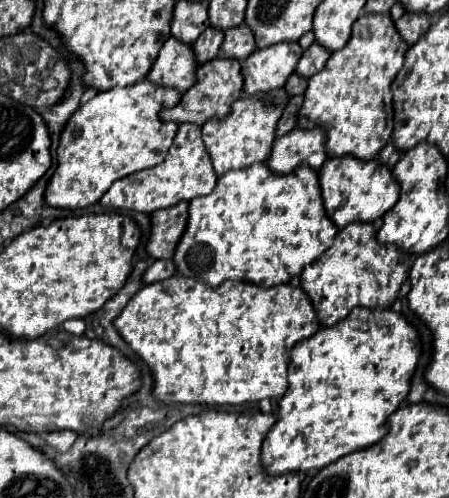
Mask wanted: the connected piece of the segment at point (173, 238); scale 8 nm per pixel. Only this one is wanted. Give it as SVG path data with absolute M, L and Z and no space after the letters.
M183 200L151 216L153 228L147 242L147 252L151 254L151 258L157 260L173 258L179 238L183 236L183 230L187 226L187 210L189 210L189 202Z

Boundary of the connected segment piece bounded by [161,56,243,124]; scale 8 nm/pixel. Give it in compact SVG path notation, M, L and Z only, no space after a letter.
M217 56L209 62L203 62L197 70L197 82L183 94L181 102L173 108L167 108L161 112L163 122L193 122L193 124L205 124L209 118L225 116L231 110L231 104L243 94L243 74L241 74L241 62Z

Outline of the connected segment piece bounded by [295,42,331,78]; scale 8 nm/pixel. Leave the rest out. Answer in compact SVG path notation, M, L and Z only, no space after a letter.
M311 44L305 52L303 52L303 56L301 56L301 60L299 60L299 64L297 64L297 74L299 76L313 76L313 74L317 74L317 72L321 72L323 70L323 66L325 66L325 62L327 62L327 58L331 56L331 52L327 50L327 48L321 48L319 44Z

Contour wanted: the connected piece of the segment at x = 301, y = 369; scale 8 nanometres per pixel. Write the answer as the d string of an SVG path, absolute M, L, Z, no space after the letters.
M355 308L345 320L337 322L335 326L323 326L319 328L317 334L313 334L311 338L299 342L293 352L291 352L291 364L289 364L289 388L287 392L283 394L281 402L279 402L279 412L277 412L277 422L275 426L271 428L271 432L267 434L265 442L263 442L263 468L267 474L283 474L283 472L307 472L311 468L325 468L329 466L331 462L339 460L341 456L349 454L349 452L355 452L359 448L367 448L375 442L379 442L387 430L385 430L385 422L387 418L405 402L407 394L409 394L409 388L411 388L411 378L415 374L415 368L417 368L417 362L419 362L419 356L421 356L421 336L419 332L407 322L407 318L399 312L393 312L393 310L367 310L367 308Z

